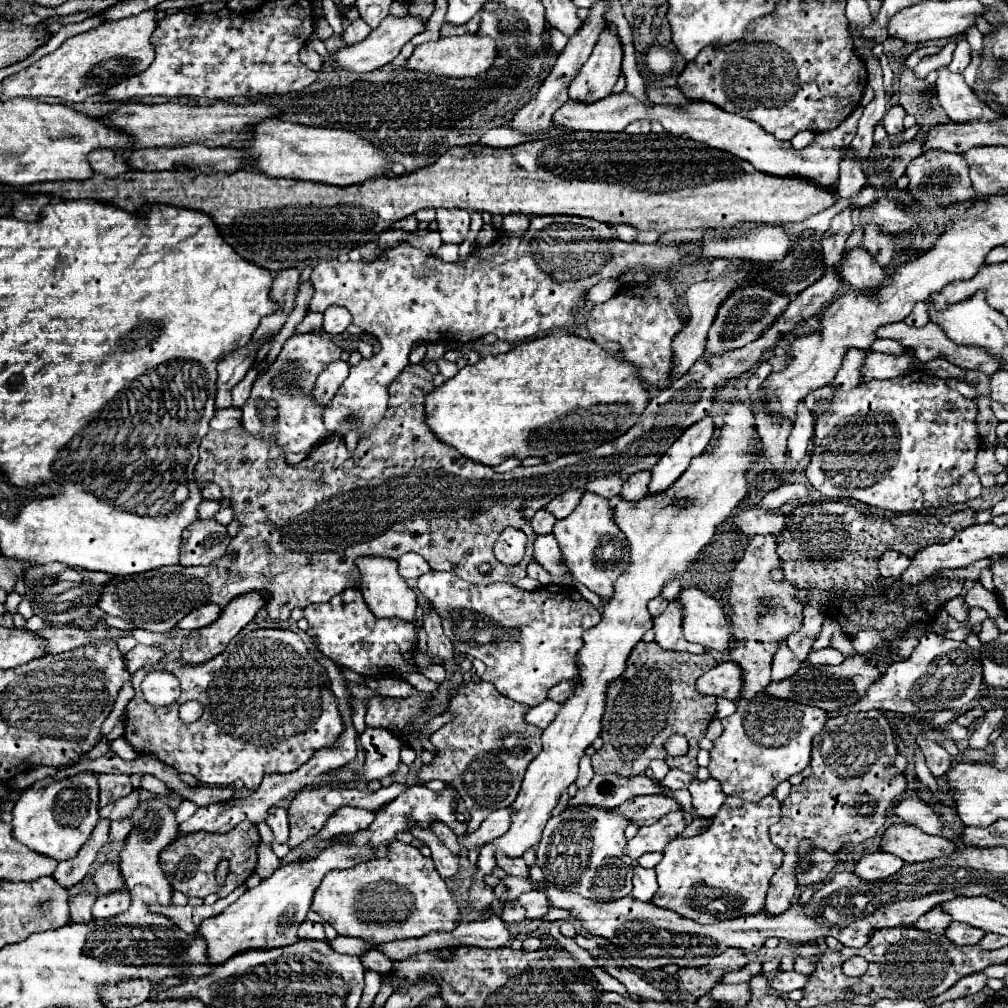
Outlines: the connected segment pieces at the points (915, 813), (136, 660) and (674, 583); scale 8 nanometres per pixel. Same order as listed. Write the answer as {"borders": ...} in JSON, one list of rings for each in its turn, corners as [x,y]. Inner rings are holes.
{"borders":[[[[905,797],[905,799],[901,799],[893,807],[893,813],[897,817],[901,817],[903,823],[907,823],[907,825],[915,825],[915,827],[919,827],[921,831],[925,831],[929,835],[941,835],[943,817],[933,813],[931,807],[925,805],[917,797]]],[[[137,645],[135,649],[131,649],[125,655],[125,665],[127,671],[133,675],[135,671],[139,671],[145,663],[159,663],[165,657],[165,651],[159,647],[145,647],[145,645]]],[[[671,579],[669,583],[665,583],[665,587],[661,589],[661,595],[667,599],[667,601],[673,601],[681,591],[681,583],[679,579]]]]}

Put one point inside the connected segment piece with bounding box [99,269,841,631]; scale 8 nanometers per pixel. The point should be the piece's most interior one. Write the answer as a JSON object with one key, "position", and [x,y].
{"position":[301,526]}

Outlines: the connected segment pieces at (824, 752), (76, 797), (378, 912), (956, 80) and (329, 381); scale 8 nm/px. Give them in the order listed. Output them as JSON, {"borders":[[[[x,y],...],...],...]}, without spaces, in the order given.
{"borders":[[[[881,711],[831,717],[821,729],[821,735],[813,737],[813,773],[791,789],[789,797],[781,803],[779,823],[769,827],[771,841],[785,851],[785,857],[783,865],[771,877],[771,889],[764,907],[767,913],[781,914],[795,897],[797,860],[794,859],[799,841],[809,839],[813,845],[833,853],[845,843],[863,843],[871,839],[883,827],[887,809],[895,805],[907,789],[905,775],[893,767],[893,757],[897,757],[893,731]]],[[[81,773],[63,781],[47,777],[23,791],[13,809],[13,837],[39,855],[47,855],[55,861],[73,859],[99,823],[97,777],[95,773]]],[[[395,841],[389,845],[389,851],[381,859],[371,859],[359,863],[351,869],[335,869],[325,875],[321,885],[313,895],[311,909],[321,915],[321,919],[337,929],[339,935],[361,937],[365,941],[387,943],[393,939],[411,939],[423,937],[431,931],[453,931],[459,923],[459,907],[447,887],[447,883],[439,877],[433,859],[421,855],[421,851],[413,845]]],[[[941,67],[937,69],[939,77],[935,81],[935,93],[937,93],[937,99],[941,103],[941,107],[945,109],[947,117],[951,121],[971,121],[971,119],[995,119],[995,111],[991,111],[983,101],[977,99],[977,95],[971,91],[971,87],[963,81],[963,75],[959,73],[951,73],[947,67]]],[[[345,361],[329,363],[329,367],[325,367],[325,371],[321,371],[321,375],[317,377],[313,399],[319,401],[321,405],[327,405],[335,397],[339,385],[345,381],[347,375],[349,375],[349,365]]]]}

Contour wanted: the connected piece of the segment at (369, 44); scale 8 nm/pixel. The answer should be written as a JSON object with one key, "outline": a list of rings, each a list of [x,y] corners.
{"outline":[[[389,15],[387,19],[383,19],[383,23],[375,31],[371,31],[371,35],[365,41],[351,45],[351,47],[345,47],[339,53],[331,55],[331,61],[333,61],[331,67],[341,67],[341,69],[347,69],[347,71],[355,71],[355,73],[375,71],[375,69],[391,63],[399,55],[401,47],[405,43],[409,43],[415,35],[423,33],[425,29],[427,29],[427,21],[423,21],[423,19],[417,19],[417,17],[411,17],[411,15],[405,15],[405,17],[391,17]]]}

